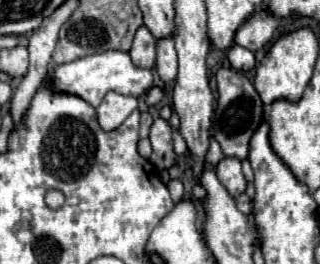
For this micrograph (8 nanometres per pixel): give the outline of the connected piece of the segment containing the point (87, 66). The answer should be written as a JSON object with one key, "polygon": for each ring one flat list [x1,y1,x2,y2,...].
{"polygon":[[107,51,107,53,95,53,91,57,83,57,79,61,71,61,67,65,57,65,51,75,51,87,65,91,65,93,75,93,83,97,87,103,91,103,93,107,97,107,99,101,109,91,117,91,117,93,131,95,131,97,141,97,153,87,153,71,137,67,131,61,129,53]]}

